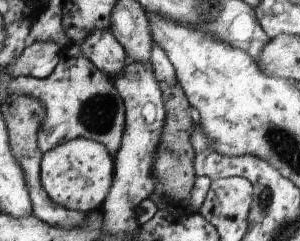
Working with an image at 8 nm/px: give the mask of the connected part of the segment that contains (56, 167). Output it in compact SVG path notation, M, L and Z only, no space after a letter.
M87 138L69 140L68 143L45 152L40 164L40 182L45 192L52 201L73 211L81 212L97 206L107 196L107 192L111 191L111 182L114 179L113 160L108 149Z

